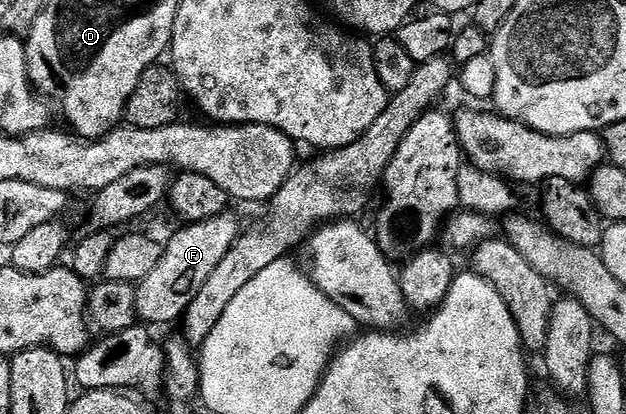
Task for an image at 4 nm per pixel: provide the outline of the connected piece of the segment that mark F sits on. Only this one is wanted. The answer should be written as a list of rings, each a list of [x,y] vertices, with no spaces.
[[[227,211],[207,221],[183,224],[182,230],[172,234],[170,242],[165,242],[160,263],[156,263],[156,267],[152,267],[152,271],[148,271],[146,278],[136,286],[134,311],[139,322],[155,327],[170,325],[173,321],[175,324],[181,318],[192,303],[196,291],[200,291],[208,275],[216,271],[216,263],[228,255],[240,236],[238,221],[232,213]]]

